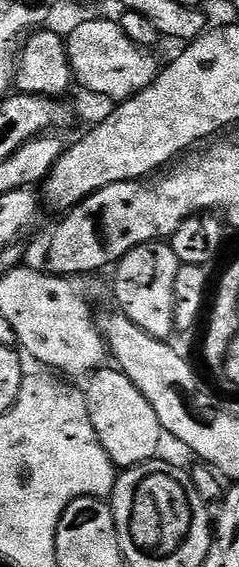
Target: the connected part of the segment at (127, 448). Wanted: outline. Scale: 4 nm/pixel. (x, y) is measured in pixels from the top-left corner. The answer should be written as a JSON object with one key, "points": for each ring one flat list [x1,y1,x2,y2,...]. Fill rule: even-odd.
{"points":[[101,366,87,380,88,388,85,387,83,393,90,410,90,422,98,434,98,442,102,442,117,469,155,460,161,427,158,414,154,414,154,406,146,402,142,390,138,390,138,386,134,386,134,382,130,382,130,378,115,366]]}

